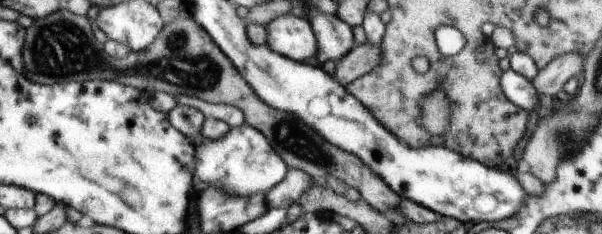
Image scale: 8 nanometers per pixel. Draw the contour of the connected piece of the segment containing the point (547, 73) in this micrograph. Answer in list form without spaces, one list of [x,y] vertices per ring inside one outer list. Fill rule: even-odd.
[[[578,52],[564,54],[555,58],[546,68],[539,69],[532,86],[538,90],[538,96],[557,96],[562,98],[563,88],[570,78],[577,78],[584,72],[584,56]]]

